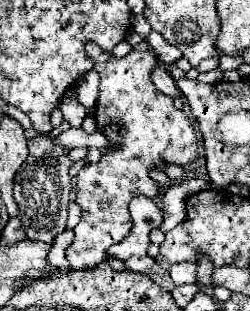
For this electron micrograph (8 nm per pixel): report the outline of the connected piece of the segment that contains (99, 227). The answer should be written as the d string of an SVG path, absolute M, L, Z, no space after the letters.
M87 44L87 54L95 60L95 70L101 74L99 98L95 104L97 130L103 132L109 138L109 144L117 146L117 150L101 156L99 164L85 166L77 176L77 202L85 214L73 230L75 240L71 246L75 246L77 252L91 252L91 256L97 256L99 260L99 256L105 256L109 246L123 240L131 230L131 220L129 220L131 216L127 212L127 204L131 202L131 196L157 198L161 194L161 186L149 178L149 170L153 170L157 162L171 162L177 166L185 166L193 162L197 158L197 136L187 114L183 110L177 110L173 106L173 100L169 96L163 96L153 86L151 72L157 66L157 58L151 50L145 52L131 50L123 58L113 58L109 52L103 52L97 44Z

